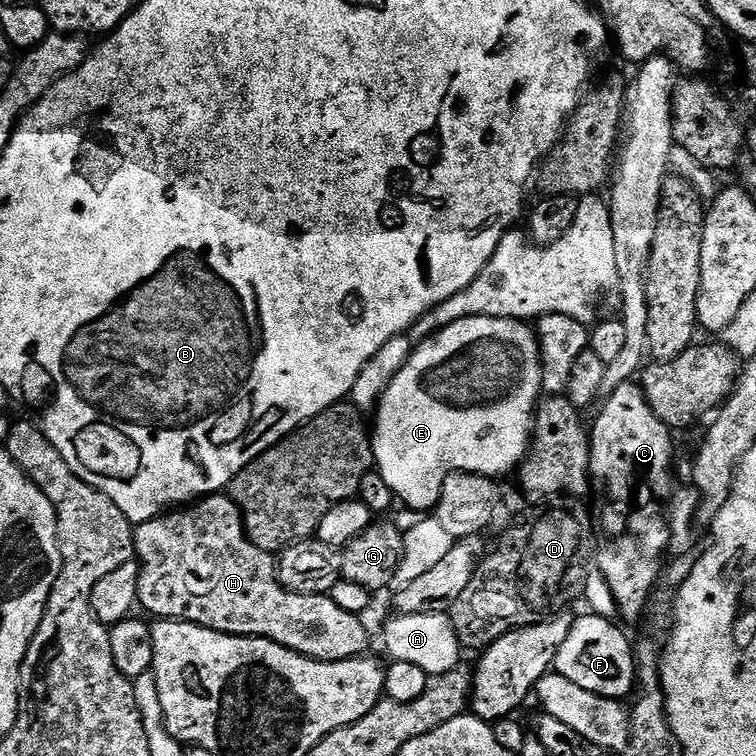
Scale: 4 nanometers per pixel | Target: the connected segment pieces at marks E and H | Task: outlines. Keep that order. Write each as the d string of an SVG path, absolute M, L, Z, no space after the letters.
M462 318L462 322L454 322L446 326L441 332L436 332L432 336L426 337L413 347L410 358L394 374L388 389L384 391L378 407L375 409L376 428L371 433L372 437L372 458L375 471L386 478L386 486L390 486L393 497L400 500L408 508L413 508L418 514L427 513L435 509L440 500L440 488L444 485L444 480L451 472L473 472L479 476L489 478L501 478L507 472L515 473L528 455L532 433L534 431L534 417L537 407L542 399L542 366L540 365L540 341L531 323L523 320L507 320L506 318Z
M213 494L205 496L187 506L177 507L175 510L169 510L161 515L154 517L153 520L147 520L134 528L134 552L138 557L140 565L140 577L138 578L138 594L136 595L139 607L145 608L149 612L147 615L152 618L163 618L166 620L185 620L187 624L197 624L203 628L209 628L215 632L225 632L231 636L264 636L268 640L278 642L298 654L308 656L312 660L349 660L355 656L365 655L368 648L368 632L364 629L364 624L357 613L350 610L344 610L338 606L336 601L332 600L331 595L325 594L298 594L288 588L281 586L279 579L274 575L274 556L273 553L258 550L249 542L248 535L244 533L244 522L236 503L232 497L227 494Z

